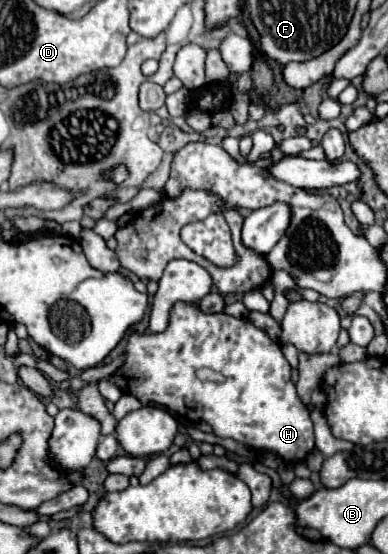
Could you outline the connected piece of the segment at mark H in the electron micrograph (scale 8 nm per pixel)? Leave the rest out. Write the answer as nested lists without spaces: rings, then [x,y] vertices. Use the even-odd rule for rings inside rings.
[[[176,302],[176,306],[172,306],[172,314],[164,332],[130,334],[124,364],[116,368],[114,374],[108,376],[108,380],[114,382],[122,392],[128,392],[130,386],[130,394],[136,396],[144,406],[154,402],[190,422],[204,420],[212,426],[218,438],[234,438],[254,450],[276,452],[286,462],[298,464],[314,448],[312,418],[290,380],[290,364],[286,362],[280,344],[274,342],[264,330],[256,328],[248,318],[234,318],[226,312],[204,314],[198,304]],[[204,366],[222,374],[224,380],[200,380],[196,376],[196,370]]]

